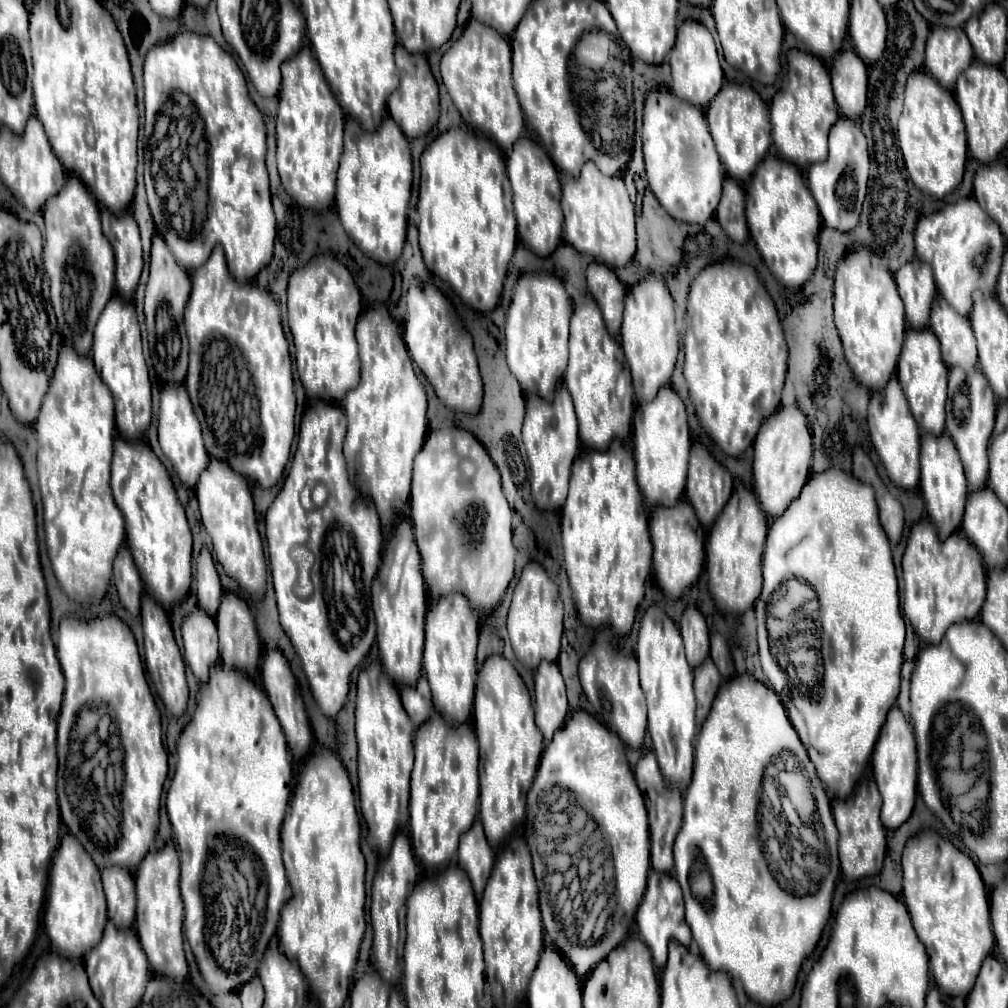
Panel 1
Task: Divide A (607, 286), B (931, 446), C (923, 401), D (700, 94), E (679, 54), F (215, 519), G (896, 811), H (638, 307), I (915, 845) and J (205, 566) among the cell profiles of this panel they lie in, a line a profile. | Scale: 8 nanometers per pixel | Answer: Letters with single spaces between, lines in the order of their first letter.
A
B
C
D E
F
G
H
I
J

